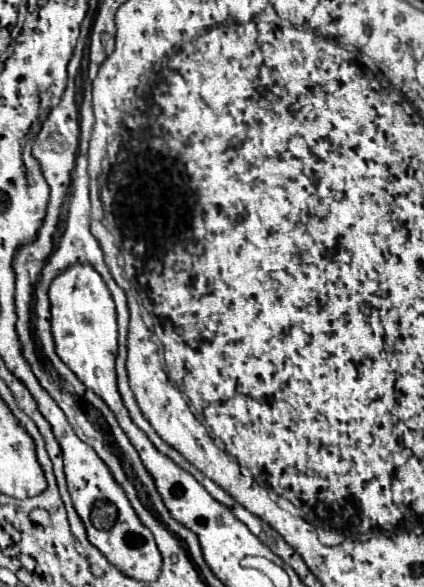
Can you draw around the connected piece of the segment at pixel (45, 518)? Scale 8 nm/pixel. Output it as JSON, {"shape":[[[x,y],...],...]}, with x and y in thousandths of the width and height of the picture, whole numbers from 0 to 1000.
{"shape":[[[80,865],[71,869],[66,879],[57,879],[66,889],[75,889],[80,896],[94,896],[94,899],[118,899],[123,896],[123,882],[118,882],[118,872],[104,869],[104,865]]]}

